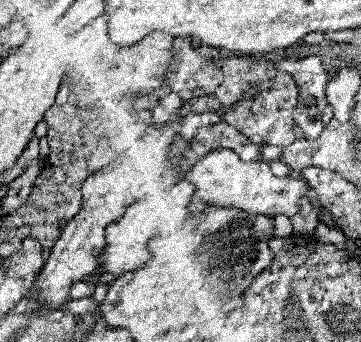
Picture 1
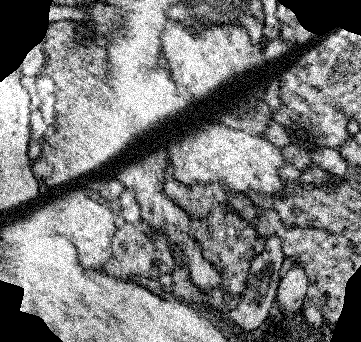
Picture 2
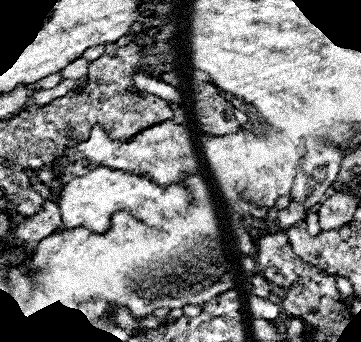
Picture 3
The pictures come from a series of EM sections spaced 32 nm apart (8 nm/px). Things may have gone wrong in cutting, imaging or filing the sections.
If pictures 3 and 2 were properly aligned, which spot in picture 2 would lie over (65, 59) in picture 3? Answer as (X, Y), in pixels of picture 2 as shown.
(23, 124)

